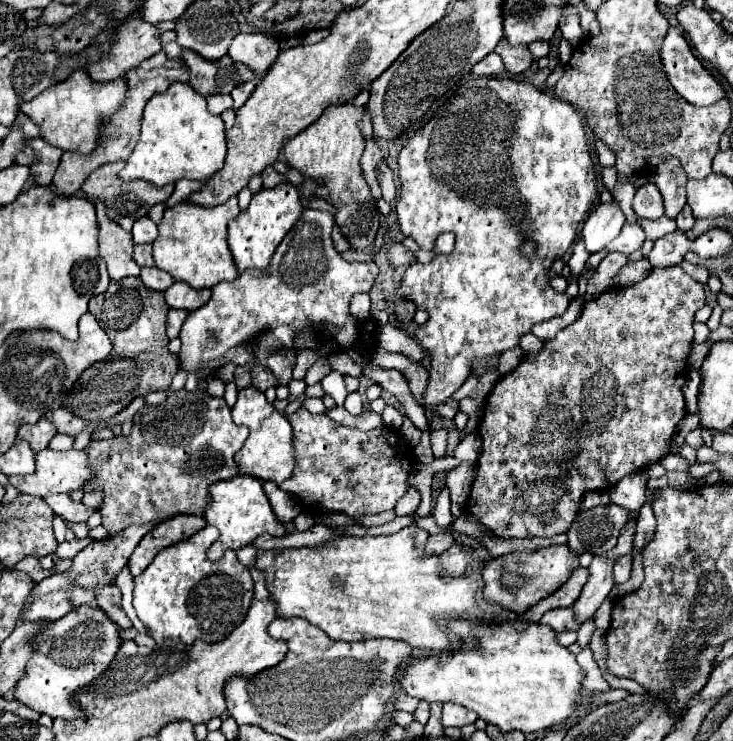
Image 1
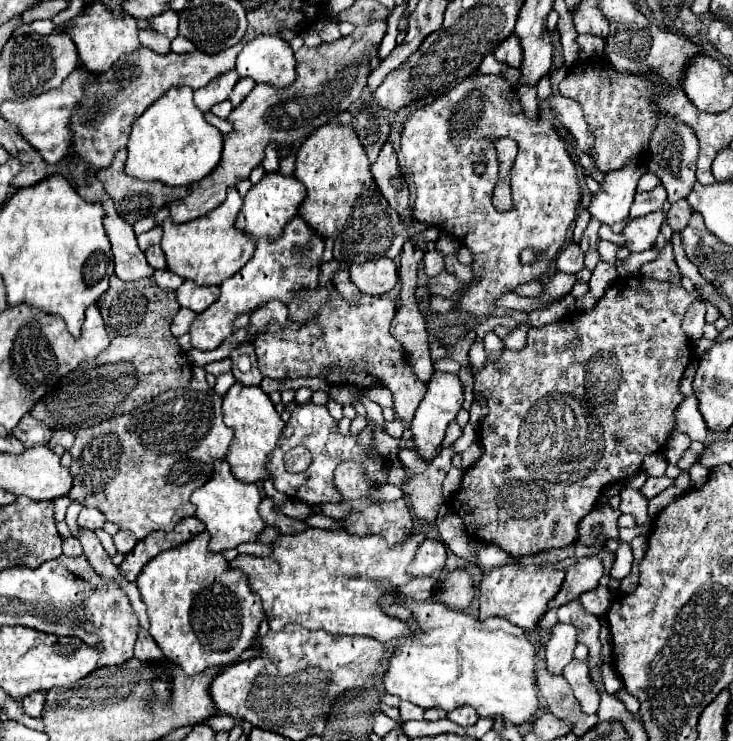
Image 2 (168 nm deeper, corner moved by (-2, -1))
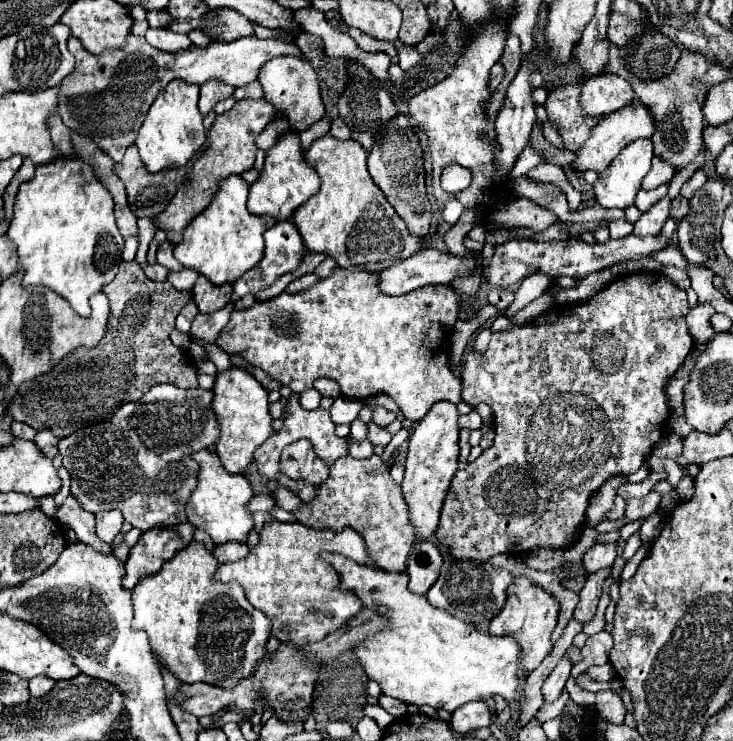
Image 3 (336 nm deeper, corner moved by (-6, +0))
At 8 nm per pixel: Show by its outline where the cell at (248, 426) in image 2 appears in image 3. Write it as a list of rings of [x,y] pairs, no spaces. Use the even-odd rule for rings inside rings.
[[[229,367],[227,371],[217,373],[213,385],[213,401],[211,407],[219,421],[221,437],[215,443],[215,453],[221,459],[221,465],[229,473],[245,473],[253,463],[255,449],[273,435],[271,415],[269,415],[269,401],[267,391],[261,383],[247,371],[239,367]]]

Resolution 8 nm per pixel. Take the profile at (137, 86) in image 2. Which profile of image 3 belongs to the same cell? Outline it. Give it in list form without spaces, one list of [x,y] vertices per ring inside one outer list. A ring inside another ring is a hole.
[[[129,35],[127,45],[117,51],[103,51],[103,55],[91,55],[79,39],[69,39],[69,49],[77,63],[71,75],[61,83],[57,113],[71,131],[79,131],[95,139],[95,143],[113,159],[121,161],[125,149],[135,143],[137,131],[155,101],[157,93],[173,79],[183,79],[187,83],[203,85],[207,79],[223,79],[233,87],[243,87],[257,81],[263,63],[279,55],[291,55],[305,59],[303,51],[295,41],[287,39],[257,39],[243,37],[231,43],[211,43],[205,49],[189,47],[179,53],[165,53],[151,47],[145,37]]]

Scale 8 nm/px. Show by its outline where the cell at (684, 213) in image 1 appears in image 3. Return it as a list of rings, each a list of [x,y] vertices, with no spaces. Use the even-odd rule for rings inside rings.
[[[681,195],[671,201],[671,217],[673,217],[675,221],[681,221],[681,219],[687,215],[687,209],[689,209],[689,201],[683,199]]]

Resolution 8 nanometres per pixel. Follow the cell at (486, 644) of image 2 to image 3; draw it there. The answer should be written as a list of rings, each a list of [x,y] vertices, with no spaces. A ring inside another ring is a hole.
[[[327,551],[323,559],[339,571],[339,589],[359,595],[363,607],[375,609],[389,621],[387,629],[353,647],[363,671],[379,683],[385,695],[405,703],[431,705],[433,709],[445,707],[447,711],[455,711],[483,695],[501,695],[505,701],[515,701],[521,651],[513,637],[485,635],[447,611],[431,607],[425,597],[411,595],[407,589],[407,571],[391,573]]]

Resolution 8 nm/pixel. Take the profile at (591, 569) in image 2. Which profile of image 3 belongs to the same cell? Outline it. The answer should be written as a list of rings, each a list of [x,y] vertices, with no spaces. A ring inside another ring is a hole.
[[[595,543],[587,553],[583,555],[583,565],[589,573],[613,565],[617,557],[617,543]]]

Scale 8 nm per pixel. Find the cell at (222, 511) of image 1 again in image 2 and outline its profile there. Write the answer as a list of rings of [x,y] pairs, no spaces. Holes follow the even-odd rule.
[[[227,462],[219,464],[219,468],[215,468],[215,476],[203,488],[197,488],[191,494],[191,502],[197,506],[195,516],[207,526],[207,532],[211,534],[209,550],[223,552],[229,548],[237,548],[243,542],[255,542],[267,526],[259,514],[261,500],[263,498],[257,484],[247,484],[237,480],[231,474],[231,468]]]

